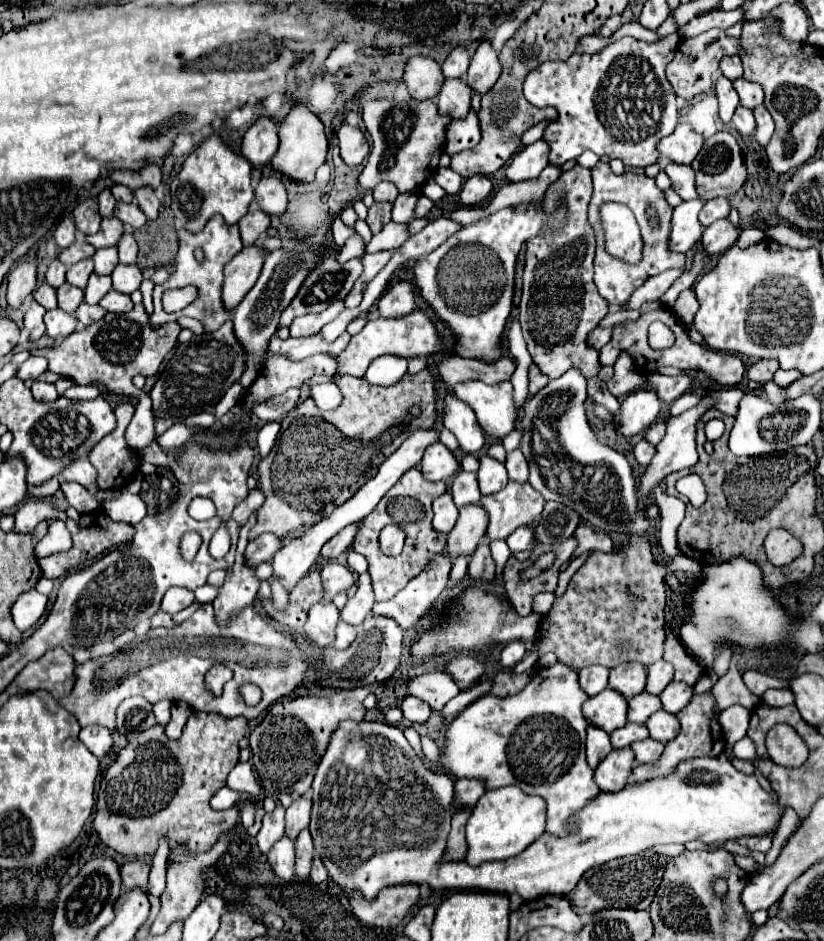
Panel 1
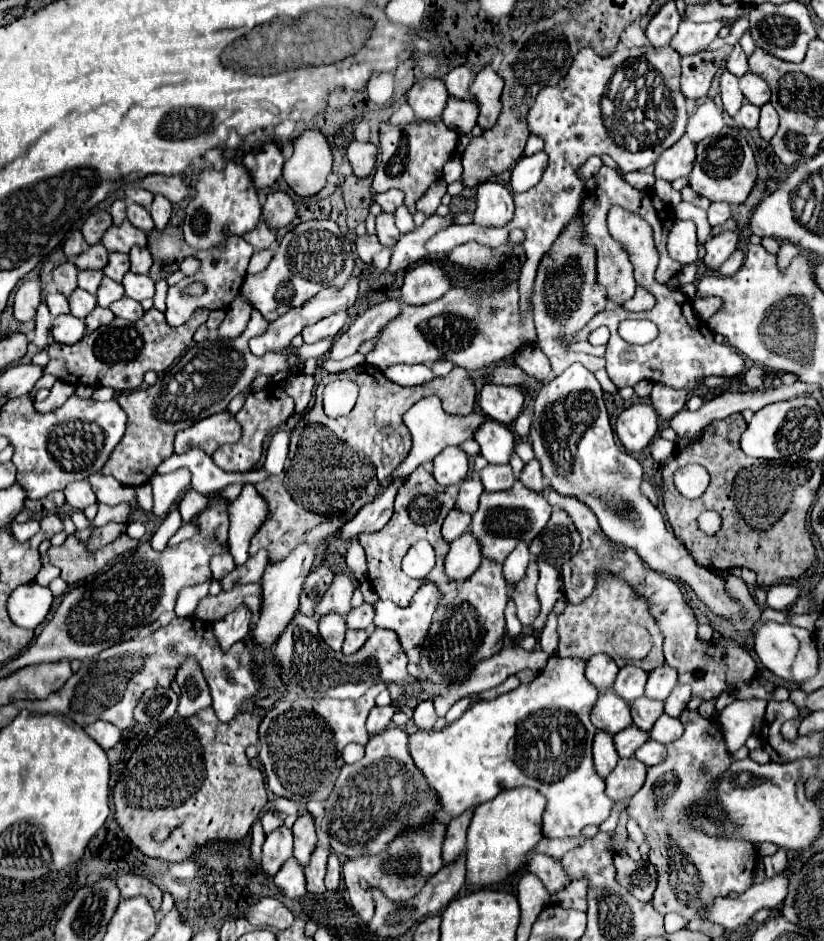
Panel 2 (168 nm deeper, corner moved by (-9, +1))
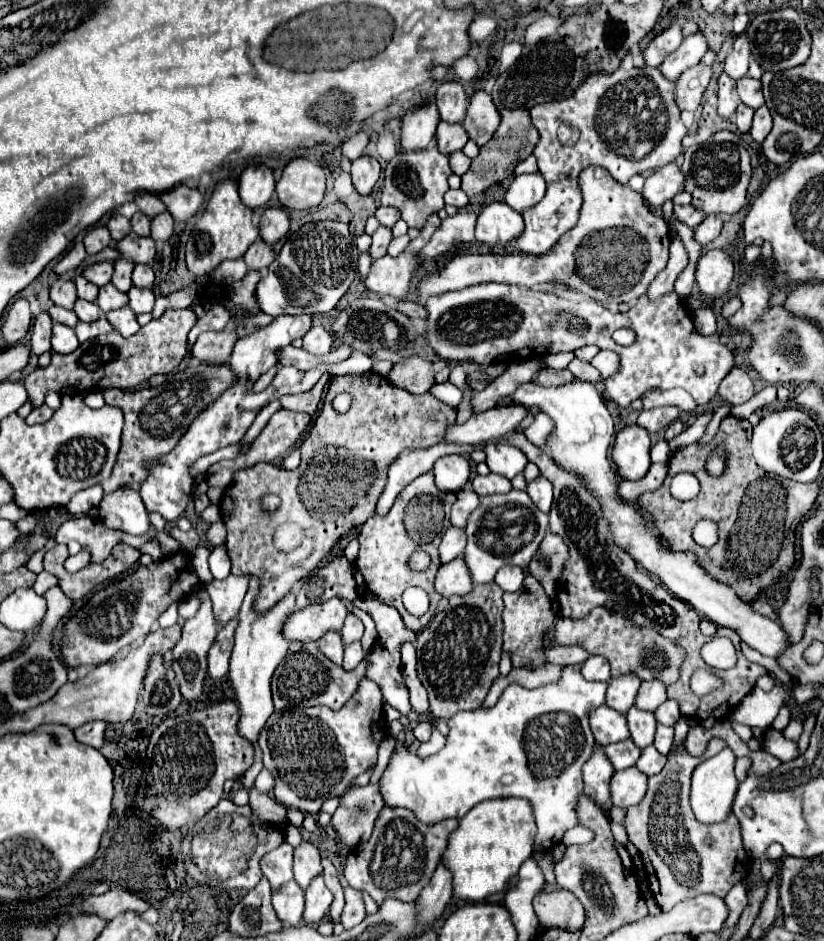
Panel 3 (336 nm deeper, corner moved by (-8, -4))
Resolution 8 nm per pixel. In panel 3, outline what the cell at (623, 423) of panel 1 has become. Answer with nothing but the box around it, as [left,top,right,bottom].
[612,427,650,481]

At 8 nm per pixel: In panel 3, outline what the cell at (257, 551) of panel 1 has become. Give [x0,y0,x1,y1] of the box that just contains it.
[208,575,248,627]

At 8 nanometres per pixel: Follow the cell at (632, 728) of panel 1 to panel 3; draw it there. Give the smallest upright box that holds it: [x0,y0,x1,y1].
[604,739,642,771]

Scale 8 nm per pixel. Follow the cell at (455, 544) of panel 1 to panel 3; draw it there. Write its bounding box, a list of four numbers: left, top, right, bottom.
[434,559,472,597]

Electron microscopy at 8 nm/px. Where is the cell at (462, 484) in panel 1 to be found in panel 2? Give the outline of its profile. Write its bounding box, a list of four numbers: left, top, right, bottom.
[457,476,483,514]

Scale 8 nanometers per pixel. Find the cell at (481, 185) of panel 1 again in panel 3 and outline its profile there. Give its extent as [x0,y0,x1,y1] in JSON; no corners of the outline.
[476,203,524,247]

